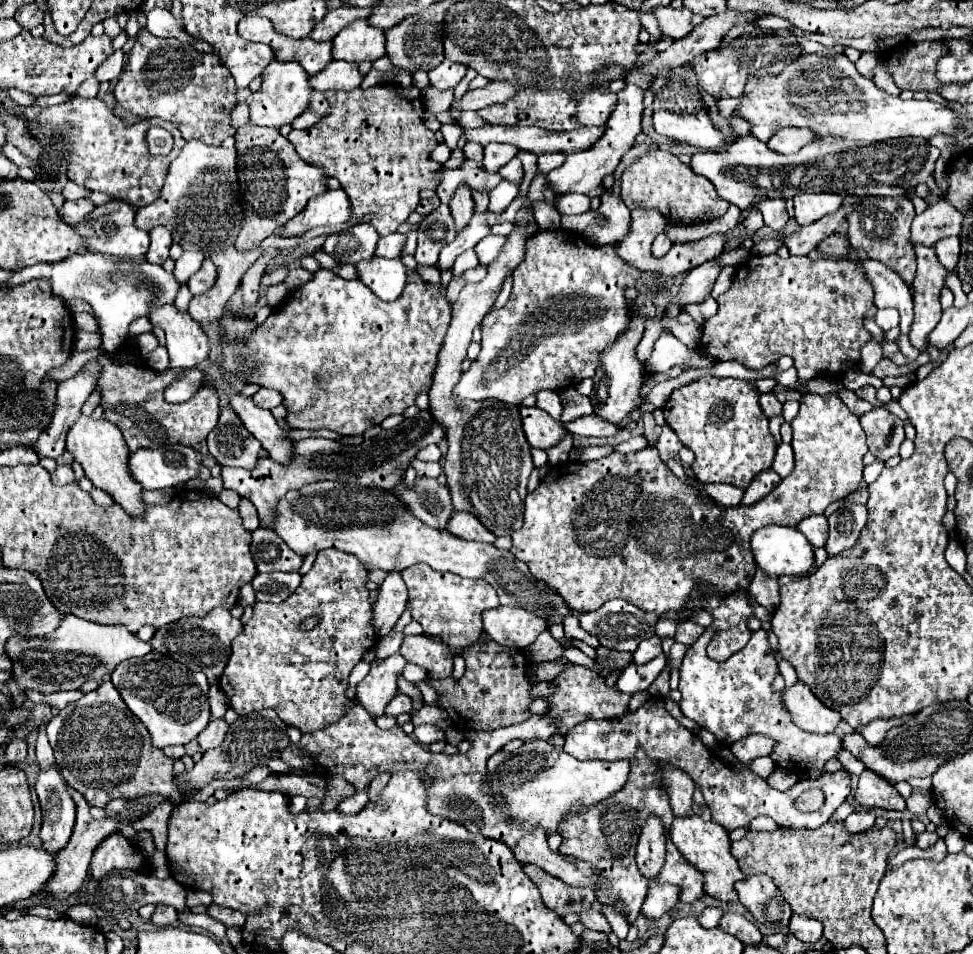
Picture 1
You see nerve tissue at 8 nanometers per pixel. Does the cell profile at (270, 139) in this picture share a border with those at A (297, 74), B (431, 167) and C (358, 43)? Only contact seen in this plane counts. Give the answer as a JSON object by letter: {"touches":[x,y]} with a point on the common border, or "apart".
{"A":{"touches":[263,125]},"B":{"touches":[304,159]},"C":"apart"}

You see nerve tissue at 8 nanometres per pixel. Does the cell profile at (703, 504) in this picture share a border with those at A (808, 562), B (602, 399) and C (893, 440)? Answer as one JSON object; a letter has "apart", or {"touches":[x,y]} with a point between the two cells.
{"A":{"touches":[756,531]},"B":"apart","C":{"touches":[864,433]}}

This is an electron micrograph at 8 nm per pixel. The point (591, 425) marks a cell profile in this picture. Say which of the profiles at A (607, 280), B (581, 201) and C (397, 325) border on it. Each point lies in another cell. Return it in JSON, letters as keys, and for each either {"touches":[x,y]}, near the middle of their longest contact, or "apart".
{"A":"apart","B":"apart","C":"apart"}

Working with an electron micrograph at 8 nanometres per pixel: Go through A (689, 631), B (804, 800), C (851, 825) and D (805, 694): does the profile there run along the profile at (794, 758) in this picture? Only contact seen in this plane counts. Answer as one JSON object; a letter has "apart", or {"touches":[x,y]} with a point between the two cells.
{"A":{"touches":[698,638]},"B":"apart","C":"apart","D":{"touches":[795,723]}}

